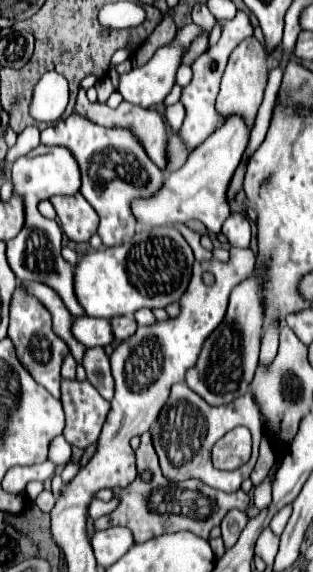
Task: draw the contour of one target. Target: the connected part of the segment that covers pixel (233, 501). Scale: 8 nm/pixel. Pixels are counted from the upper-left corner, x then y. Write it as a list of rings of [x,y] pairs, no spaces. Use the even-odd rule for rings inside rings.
[[[146,432],[140,436],[140,440],[142,442],[140,442],[140,448],[136,450],[136,464],[140,470],[150,468],[154,478],[150,484],[136,478],[128,488],[120,490],[120,498],[122,498],[120,506],[112,514],[98,518],[94,522],[96,530],[104,530],[104,528],[112,528],[112,526],[126,526],[132,530],[136,542],[146,542],[150,538],[158,538],[162,534],[180,532],[180,530],[188,530],[200,538],[208,538],[208,532],[222,522],[222,518],[226,516],[228,510],[232,510],[232,508],[246,510],[250,498],[244,490],[226,494],[222,490],[206,486],[200,480],[172,482],[172,480],[164,478],[160,464],[158,464],[158,454],[152,444],[152,434]]]

